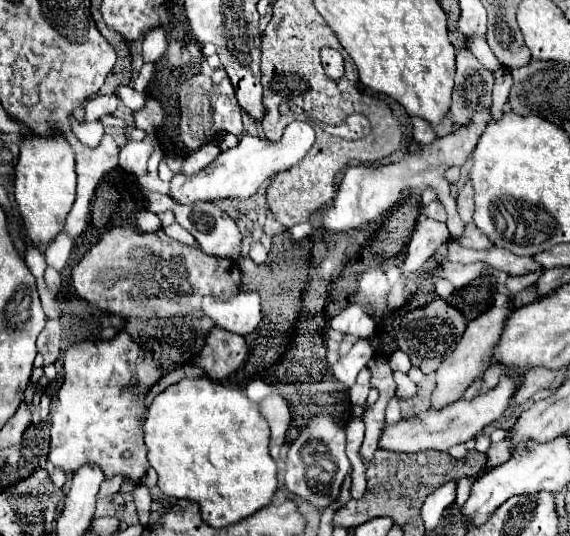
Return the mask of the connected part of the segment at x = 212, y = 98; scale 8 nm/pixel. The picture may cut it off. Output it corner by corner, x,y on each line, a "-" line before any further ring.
196,74
180,84
180,138
188,150
198,150
202,144
210,142
218,132
232,132
234,136
242,134
242,110
238,106
234,88
228,78
220,84
214,84
210,76

